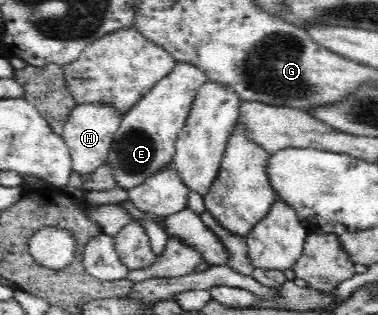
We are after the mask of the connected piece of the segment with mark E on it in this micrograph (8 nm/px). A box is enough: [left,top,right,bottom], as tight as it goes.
[107,62,208,191]

